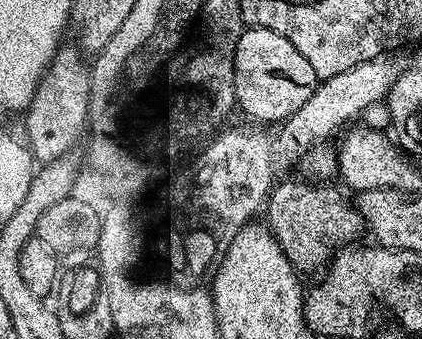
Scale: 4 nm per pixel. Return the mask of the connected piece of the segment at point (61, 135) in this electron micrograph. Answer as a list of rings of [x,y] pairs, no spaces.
[[[77,48],[64,49],[50,62],[50,68],[39,81],[34,97],[24,113],[24,141],[38,163],[63,160],[69,154],[66,152],[77,143],[78,136],[84,133],[88,125],[86,116],[90,106],[90,71],[87,62],[78,58]]]

